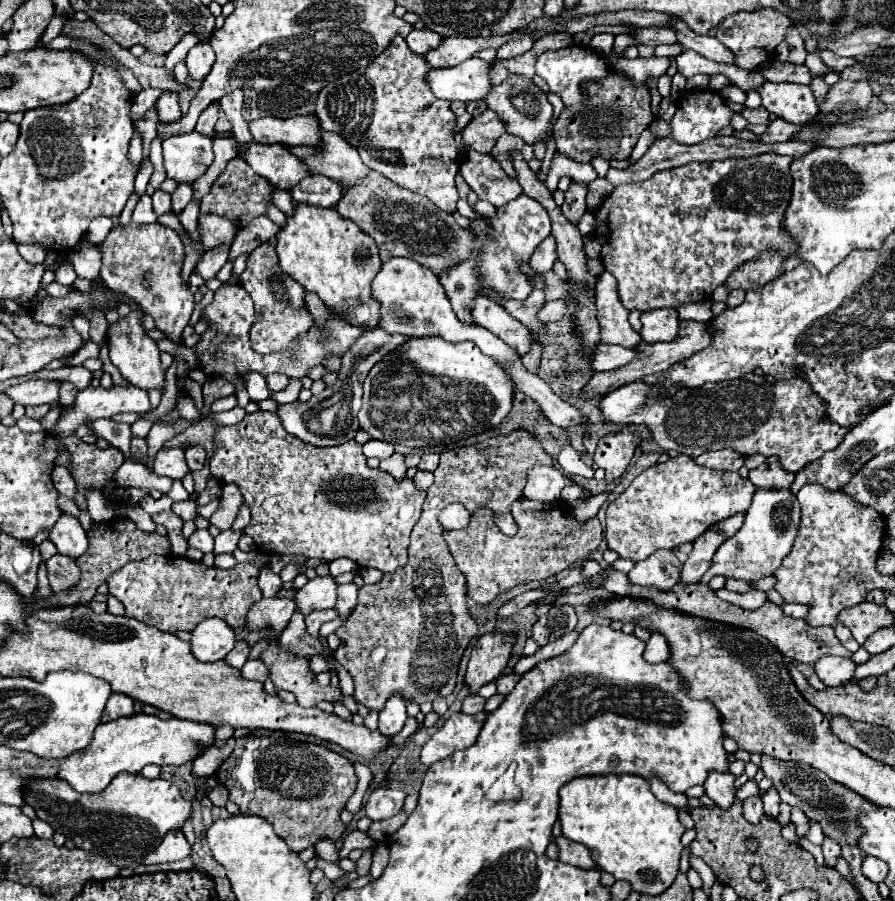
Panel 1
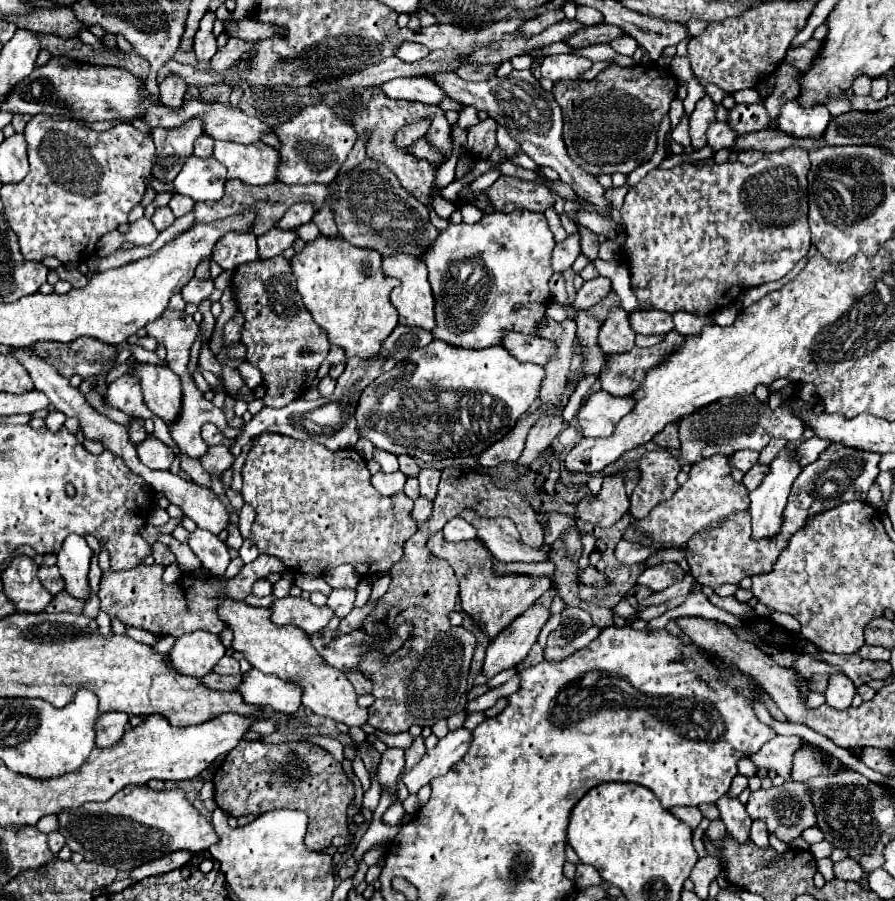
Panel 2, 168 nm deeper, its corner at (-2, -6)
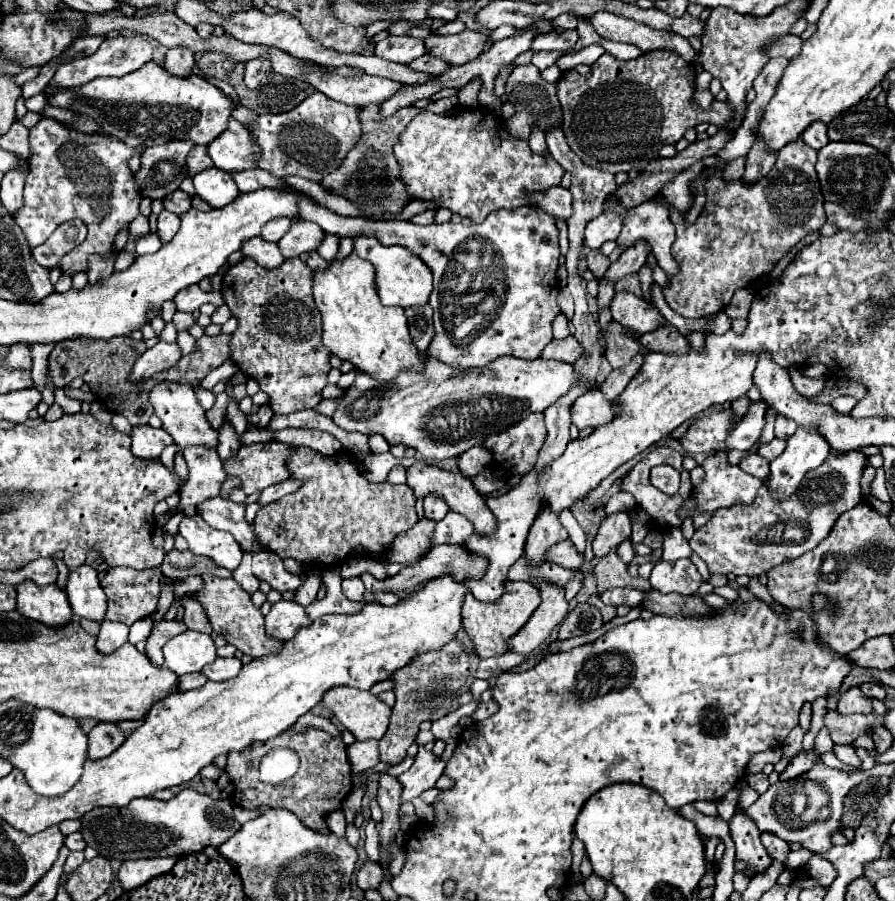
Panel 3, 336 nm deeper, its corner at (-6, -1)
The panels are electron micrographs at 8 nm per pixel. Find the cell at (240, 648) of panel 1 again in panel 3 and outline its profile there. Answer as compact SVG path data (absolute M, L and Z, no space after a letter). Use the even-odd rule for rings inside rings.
M217 657L213 663L205 665L201 671L211 679L211 681L227 681L235 677L241 671L243 663L237 657Z

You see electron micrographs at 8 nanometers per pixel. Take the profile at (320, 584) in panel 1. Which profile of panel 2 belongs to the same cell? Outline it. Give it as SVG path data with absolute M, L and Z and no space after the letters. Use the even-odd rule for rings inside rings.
M293 596L275 600L271 606L271 620L275 624L279 626L291 624L291 626L301 628L307 634L323 630L331 618L333 618L333 610L329 606L319 608L311 604L309 600L293 598Z

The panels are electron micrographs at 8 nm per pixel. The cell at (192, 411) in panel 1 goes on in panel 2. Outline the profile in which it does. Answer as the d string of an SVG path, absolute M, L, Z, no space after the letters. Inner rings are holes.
M205 424L203 428L201 428L201 436L205 438L205 442L209 444L209 446L215 446L215 444L225 445L228 448L234 443L235 439L228 439L223 434L221 434L221 430L215 426L215 424Z

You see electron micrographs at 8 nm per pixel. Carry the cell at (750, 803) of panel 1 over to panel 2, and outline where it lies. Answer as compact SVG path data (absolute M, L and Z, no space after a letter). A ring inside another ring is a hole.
M761 820L753 822L751 828L751 840L759 846L759 848L769 848L769 832L765 832L765 824L761 824Z

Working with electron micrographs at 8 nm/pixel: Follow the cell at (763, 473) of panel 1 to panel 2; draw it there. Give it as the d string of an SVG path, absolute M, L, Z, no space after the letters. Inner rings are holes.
M753 464L753 468L747 470L745 476L743 476L743 484L745 484L749 490L755 490L755 488L761 484L761 480L765 478L767 470L769 470L769 466L765 466L765 464Z

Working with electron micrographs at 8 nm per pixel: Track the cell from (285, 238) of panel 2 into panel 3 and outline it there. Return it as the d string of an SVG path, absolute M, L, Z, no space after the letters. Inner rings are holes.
M311 221L293 223L291 229L277 241L277 247L285 257L297 257L305 251L317 249L323 235L323 229Z

